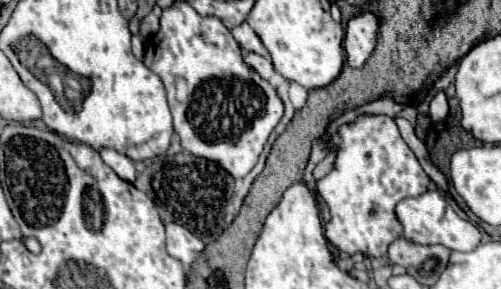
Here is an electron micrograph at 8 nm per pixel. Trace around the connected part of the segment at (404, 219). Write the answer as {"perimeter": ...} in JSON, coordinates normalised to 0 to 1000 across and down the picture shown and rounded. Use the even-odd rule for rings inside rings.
{"perimeter":[[[854,657],[830,685],[806,685],[790,713],[790,747],[806,782],[806,817],[834,844],[882,844],[898,865],[946,865],[962,830],[958,796],[934,761],[914,754],[874,657]]]}

